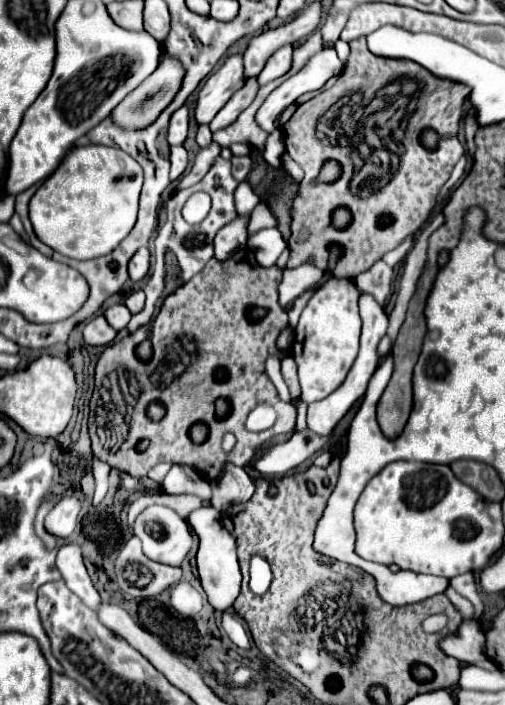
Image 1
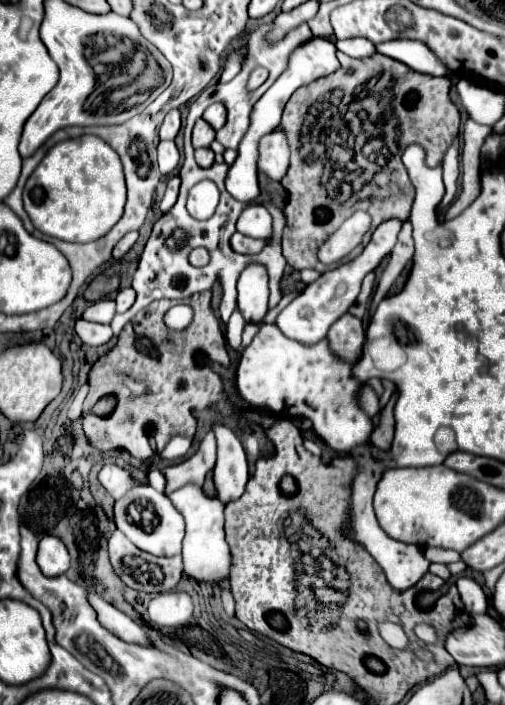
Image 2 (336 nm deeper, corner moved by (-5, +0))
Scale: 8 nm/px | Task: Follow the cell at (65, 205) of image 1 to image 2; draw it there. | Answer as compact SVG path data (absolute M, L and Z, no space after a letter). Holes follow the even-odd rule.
M95 135L53 145L23 189L23 207L35 229L71 243L89 243L103 237L121 219L125 199L127 189L119 155Z

